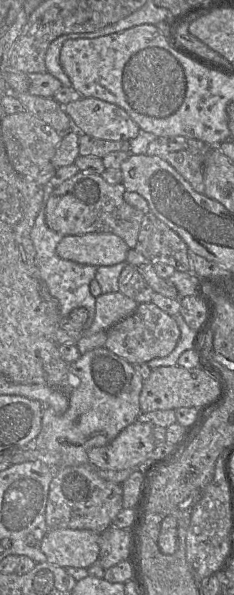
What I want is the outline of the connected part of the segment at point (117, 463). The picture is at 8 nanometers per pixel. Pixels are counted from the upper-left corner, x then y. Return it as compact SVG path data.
M150 422L130 424L108 445L91 448L88 451L89 463L95 469L141 469L141 473L145 473L157 460L151 460L156 446L152 435L154 427Z

